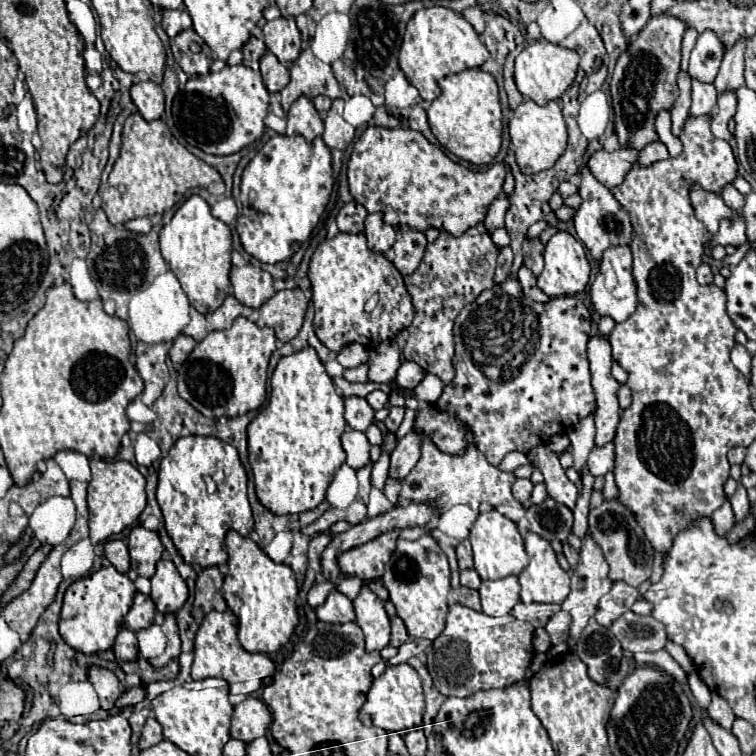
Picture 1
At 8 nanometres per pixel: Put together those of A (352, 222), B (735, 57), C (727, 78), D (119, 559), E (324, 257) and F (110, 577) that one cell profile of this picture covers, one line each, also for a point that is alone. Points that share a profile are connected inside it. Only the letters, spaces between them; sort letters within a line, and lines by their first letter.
A
B C
D
E
F

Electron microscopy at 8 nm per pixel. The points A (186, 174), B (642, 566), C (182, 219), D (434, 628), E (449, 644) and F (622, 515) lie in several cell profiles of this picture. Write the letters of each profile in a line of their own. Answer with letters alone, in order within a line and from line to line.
A
B F
C
D
E

